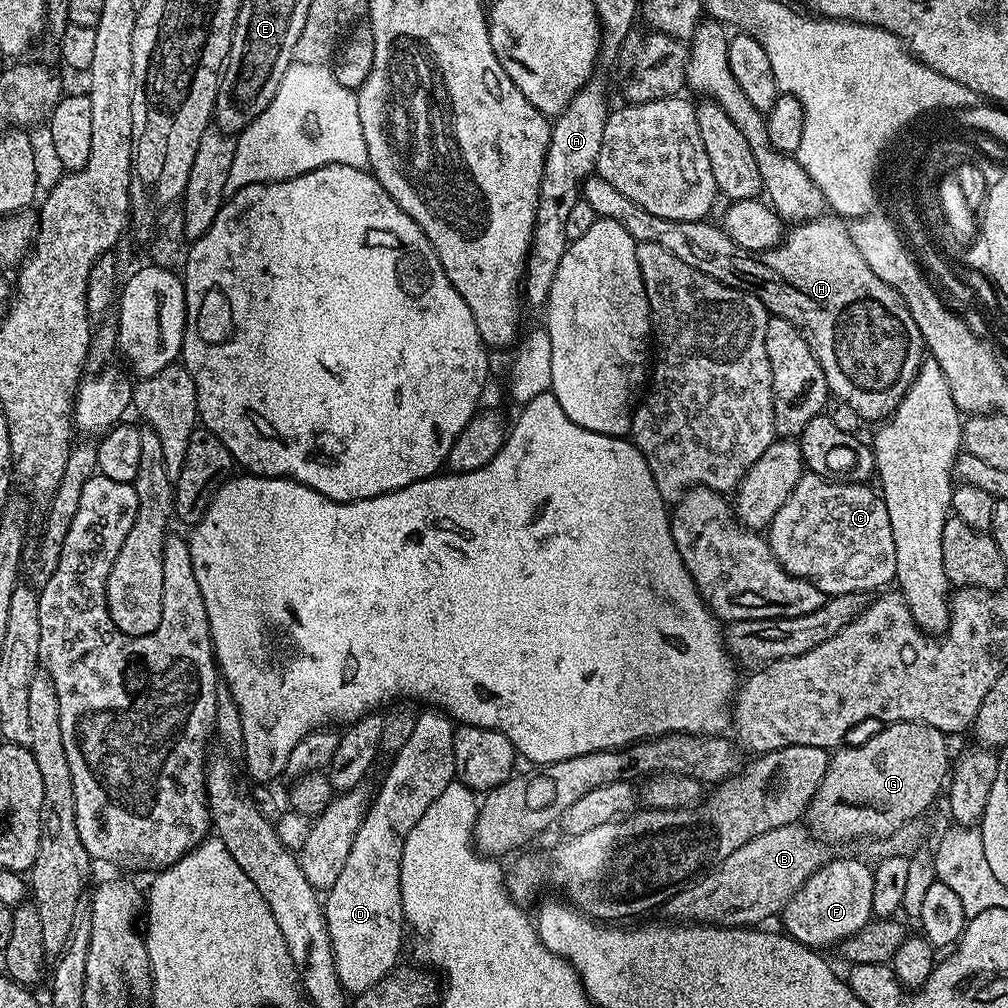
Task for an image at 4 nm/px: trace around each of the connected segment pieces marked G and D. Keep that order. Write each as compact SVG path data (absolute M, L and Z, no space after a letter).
M906 722L905 724L889 724L881 727L881 732L873 734L869 740L864 740L861 744L856 744L853 748L849 746L841 746L831 753L828 761L828 769L826 770L826 778L822 778L822 786L814 794L814 798L810 802L806 813L806 824L813 836L825 841L831 842L833 845L840 844L843 840L860 840L863 836L876 836L875 838L887 838L895 834L900 828L911 825L915 816L920 816L932 803L936 800L936 795L941 795L942 789L945 787L946 781L950 776L950 760L948 764L948 740L949 737L945 733L940 732L934 726L929 724L915 724L914 722Z
M424 710L419 713L414 730L411 731L410 738L406 739L402 748L391 757L390 762L392 762L392 765L389 766L388 773L385 774L384 781L380 784L380 789L374 792L374 795L371 797L368 811L364 813L362 826L358 826L358 834L354 838L354 846L350 846L350 854L346 858L346 866L342 866L342 874L338 874L338 882L334 882L334 886L327 889L326 895L323 897L324 917L326 918L326 926L328 927L330 942L334 950L334 966L338 974L338 982L342 982L345 993L359 994L370 990L370 986L374 986L378 982L385 980L392 973L393 968L397 967L399 960L396 959L399 958L400 947L404 944L404 932L406 936L406 921L404 918L404 907L402 906L402 886L400 885L402 854L406 846L406 838L410 834L410 830L414 830L418 818L422 818L422 814L426 814L430 802L434 802L434 798L438 798L438 794L442 794L442 790L446 790L446 786L450 786L456 780L456 767L454 766L455 733L456 728L454 727L453 721L443 711Z

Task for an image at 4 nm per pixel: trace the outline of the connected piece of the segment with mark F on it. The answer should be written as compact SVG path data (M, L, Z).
M854 858L829 859L790 898L782 913L783 931L793 940L813 950L825 950L850 938L873 919L874 870Z

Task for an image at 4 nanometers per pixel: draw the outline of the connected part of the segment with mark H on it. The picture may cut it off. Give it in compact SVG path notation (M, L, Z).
M595 174L584 180L582 199L594 206L599 219L613 220L626 226L637 244L654 242L654 246L670 250L674 258L682 258L686 266L694 266L694 270L731 288L743 288L756 293L772 316L790 322L802 334L802 338L806 338L814 358L818 358L818 366L822 366L822 374L826 374L829 393L858 410L861 421L880 422L891 416L914 382L920 361L926 356L918 322L914 322L902 294L882 282L882 278L878 278L878 274L866 266L866 258L862 258L862 254L858 254L858 246L854 246L849 225L840 216L823 214L814 220L797 223L776 247L764 252L751 252L735 244L717 225L715 228L704 220L658 218L658 214L650 214L650 210L638 206L638 202L630 202L626 194L614 190L610 182Z

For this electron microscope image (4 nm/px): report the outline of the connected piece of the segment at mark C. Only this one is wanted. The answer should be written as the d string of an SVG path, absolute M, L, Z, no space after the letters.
M805 471L803 478L794 486L790 498L782 502L778 514L774 514L766 529L766 539L774 558L791 576L808 580L829 597L847 592L883 589L896 579L894 558L894 534L890 530L890 514L884 505L884 497L875 487L864 482L841 482Z

